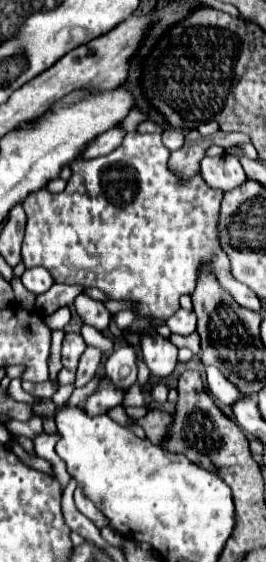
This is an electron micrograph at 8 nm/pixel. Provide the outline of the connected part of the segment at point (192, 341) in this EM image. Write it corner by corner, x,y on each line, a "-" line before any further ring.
170,334
170,342
178,348
190,348
194,354
200,352
200,338
198,334
188,334
188,336
180,336
180,334

